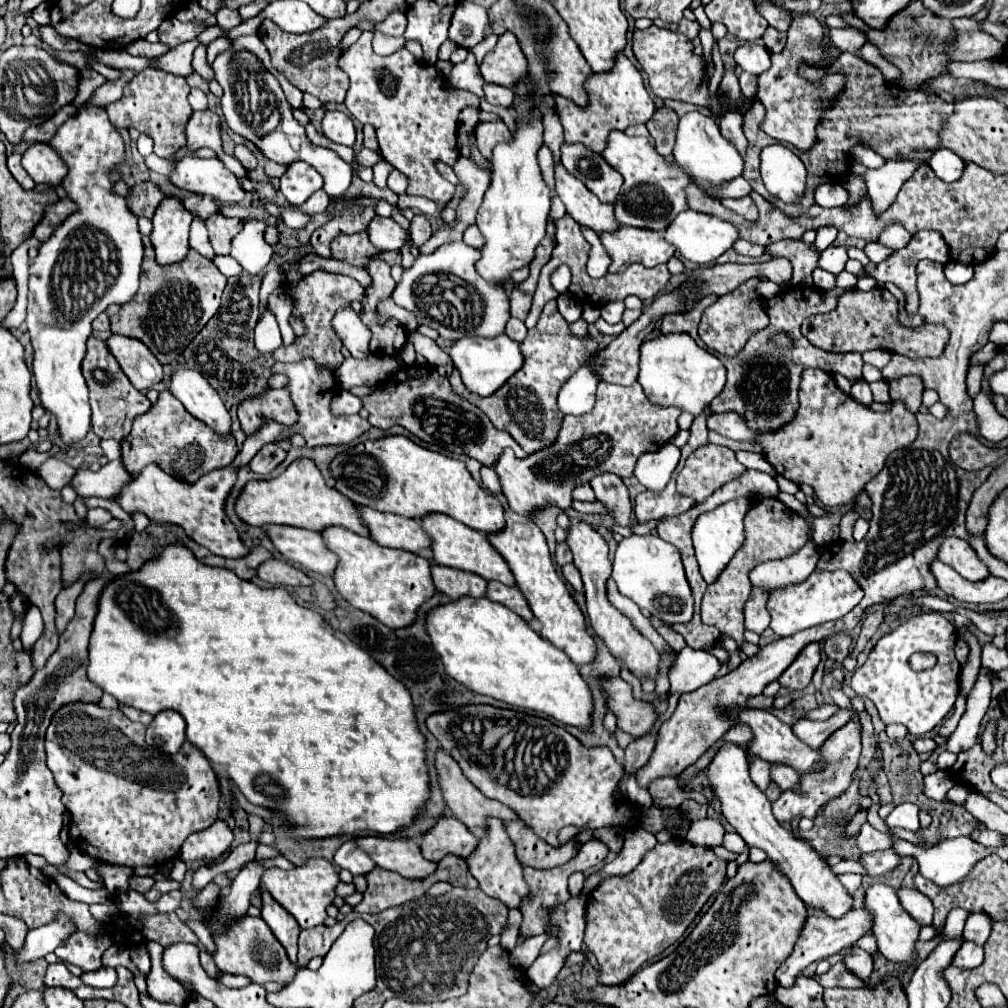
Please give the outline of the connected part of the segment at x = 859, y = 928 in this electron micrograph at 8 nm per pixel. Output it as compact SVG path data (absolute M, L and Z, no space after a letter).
M860 908L860 910L850 910L848 914L844 914L844 918L828 918L828 916L822 916L822 914L814 914L810 912L808 914L808 920L806 920L806 926L804 926L804 932L802 936L798 938L796 946L794 946L794 952L784 960L784 964L780 964L780 968L776 970L776 980L780 986L788 988L788 986L794 986L796 982L796 976L812 962L818 962L818 960L824 960L836 952L840 952L842 948L848 948L852 946L852 942L856 942L860 936L868 934L870 932L870 926L872 926L872 918L868 916L868 910Z

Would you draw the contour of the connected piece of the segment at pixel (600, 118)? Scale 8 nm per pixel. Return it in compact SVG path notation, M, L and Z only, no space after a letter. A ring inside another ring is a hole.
M620 52L616 54L616 62L608 72L592 72L584 80L584 92L588 96L588 104L584 108L576 106L572 100L554 94L556 112L560 116L560 124L564 128L564 142L580 142L588 146L592 152L602 152L606 146L606 138L610 130L626 130L634 124L646 124L654 114L654 102L644 88L642 76L636 66Z

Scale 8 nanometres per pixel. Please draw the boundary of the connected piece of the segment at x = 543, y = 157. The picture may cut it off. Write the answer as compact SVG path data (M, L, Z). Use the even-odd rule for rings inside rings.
M542 144L542 148L538 150L538 166L540 166L540 170L542 170L542 176L544 176L544 180L548 178L548 170L552 168L552 162L550 162L550 148L546 146L546 144Z

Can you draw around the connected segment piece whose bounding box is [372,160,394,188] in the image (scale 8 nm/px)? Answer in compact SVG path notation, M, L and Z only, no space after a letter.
M380 160L372 170L374 170L374 184L376 184L378 188L384 188L384 182L386 182L388 174L394 170L394 166L388 164L386 160Z

